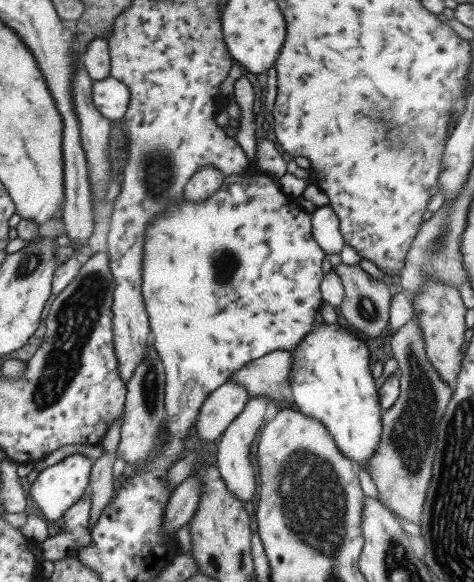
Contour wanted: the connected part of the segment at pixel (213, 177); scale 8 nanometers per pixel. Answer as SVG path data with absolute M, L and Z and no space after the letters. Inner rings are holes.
M204 164L185 183L184 199L191 202L201 202L221 186L224 178L222 172L219 172L213 165Z

